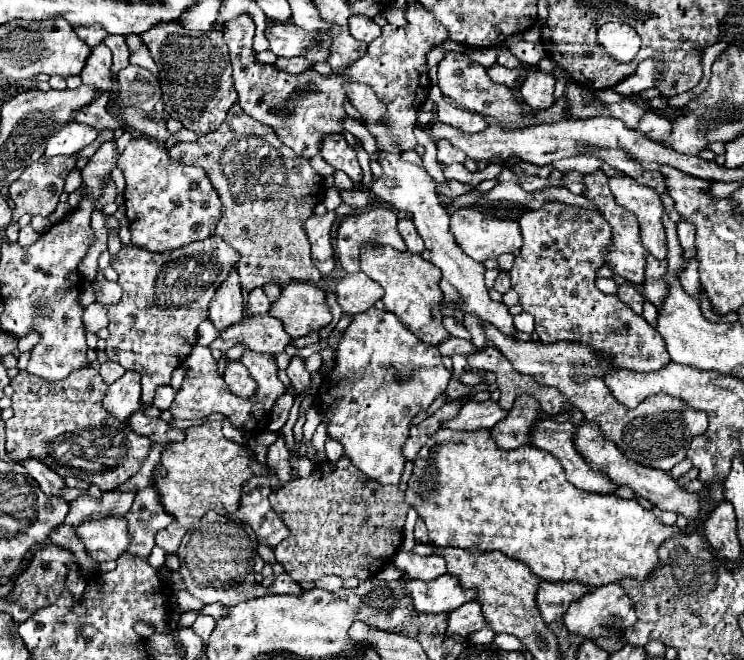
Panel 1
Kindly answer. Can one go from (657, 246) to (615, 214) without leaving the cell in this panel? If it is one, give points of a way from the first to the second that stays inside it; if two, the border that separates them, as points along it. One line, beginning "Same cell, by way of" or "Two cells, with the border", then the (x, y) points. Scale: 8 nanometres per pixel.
Two cells, with the border (608, 178), (609, 189), (617, 203), (637, 216), (643, 245), (650, 254)

